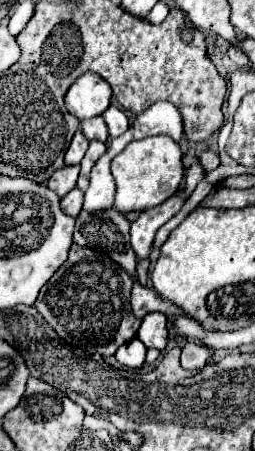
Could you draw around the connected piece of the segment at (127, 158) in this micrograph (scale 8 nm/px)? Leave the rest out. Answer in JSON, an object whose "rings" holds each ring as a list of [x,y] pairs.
{"rings":[[[151,136],[131,142],[121,154],[111,162],[111,174],[117,184],[115,204],[123,214],[131,210],[149,210],[171,198],[183,182],[183,162],[181,148],[169,136]]]}

